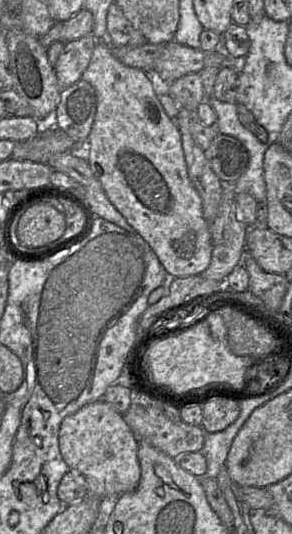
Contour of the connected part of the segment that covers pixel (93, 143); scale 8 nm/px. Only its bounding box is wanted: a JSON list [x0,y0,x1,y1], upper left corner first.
[81,40,213,278]

